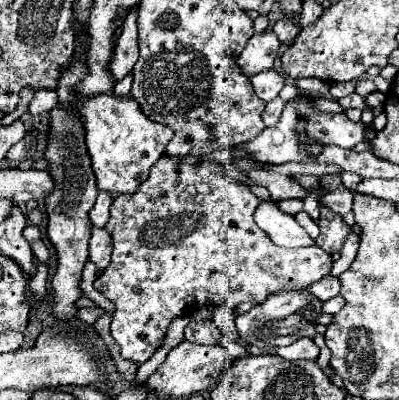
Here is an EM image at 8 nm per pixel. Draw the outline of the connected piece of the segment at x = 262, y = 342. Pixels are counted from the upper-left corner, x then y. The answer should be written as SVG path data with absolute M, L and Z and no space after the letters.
M309 291L295 293L279 293L275 297L267 297L265 303L255 305L243 315L237 315L237 333L247 345L255 345L261 351L271 347L281 347L295 343L301 337L315 335L315 319L321 315L321 301L313 297Z

